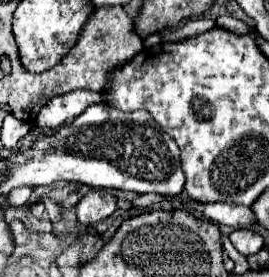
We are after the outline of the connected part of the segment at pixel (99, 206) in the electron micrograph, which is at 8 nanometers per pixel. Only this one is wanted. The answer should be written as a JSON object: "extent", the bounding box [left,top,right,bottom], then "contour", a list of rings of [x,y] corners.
{"extent":[76,191,118,225],"contour":[[[104,191],[86,193],[76,205],[78,221],[84,225],[90,225],[94,221],[102,221],[110,217],[116,211],[116,201],[118,199],[112,193],[104,193]]]}

